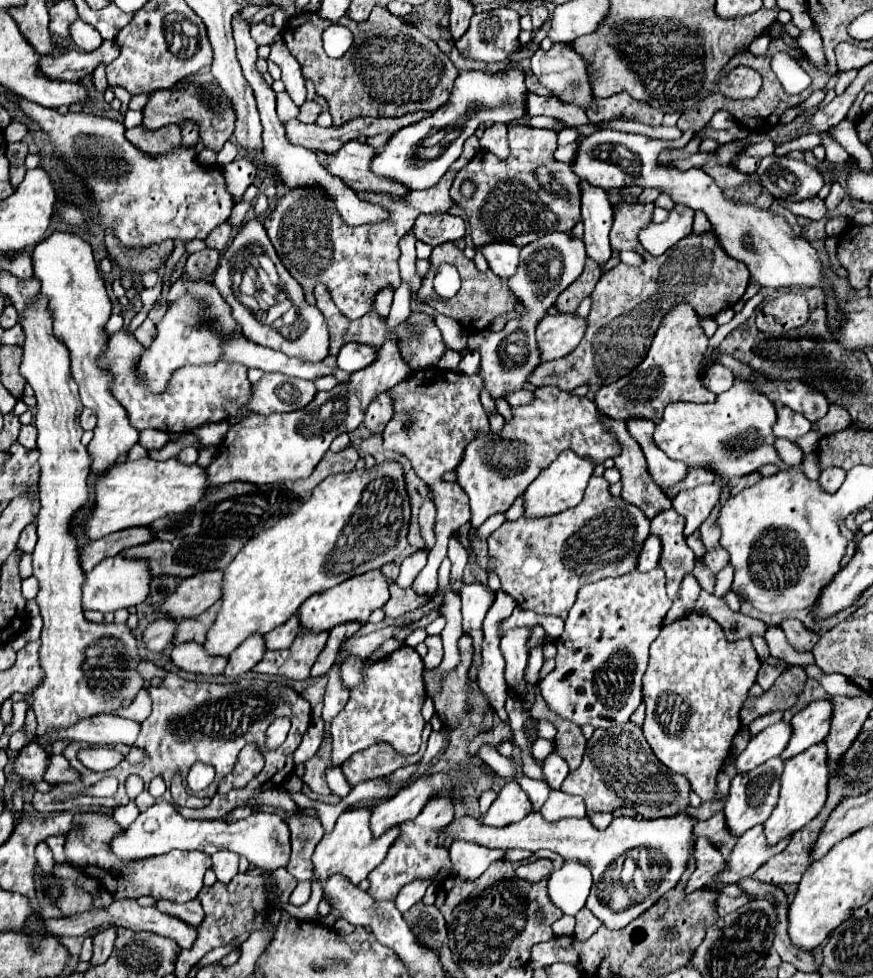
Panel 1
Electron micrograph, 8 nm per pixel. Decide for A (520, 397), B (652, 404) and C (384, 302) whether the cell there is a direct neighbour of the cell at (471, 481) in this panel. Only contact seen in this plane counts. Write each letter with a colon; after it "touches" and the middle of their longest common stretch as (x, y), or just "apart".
A: touches (527, 403)
B: touches (595, 407)
C: apart

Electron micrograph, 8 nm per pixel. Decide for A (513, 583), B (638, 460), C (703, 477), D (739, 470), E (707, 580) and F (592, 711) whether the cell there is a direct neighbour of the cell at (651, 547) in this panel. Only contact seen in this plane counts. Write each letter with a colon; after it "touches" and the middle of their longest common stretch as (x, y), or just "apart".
A: touches (640, 551)
B: apart
C: apart
D: apart
E: apart
F: touches (646, 571)

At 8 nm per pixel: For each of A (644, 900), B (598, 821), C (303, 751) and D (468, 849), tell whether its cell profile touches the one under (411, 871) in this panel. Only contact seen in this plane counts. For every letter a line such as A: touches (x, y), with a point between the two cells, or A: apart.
A: touches (446, 826)
B: apart
C: apart
D: touches (450, 860)

